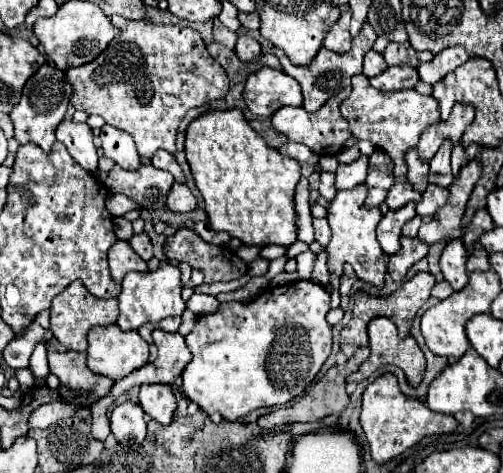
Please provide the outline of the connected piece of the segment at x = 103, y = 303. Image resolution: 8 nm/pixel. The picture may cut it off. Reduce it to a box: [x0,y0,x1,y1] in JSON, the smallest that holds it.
[51,282,117,352]

